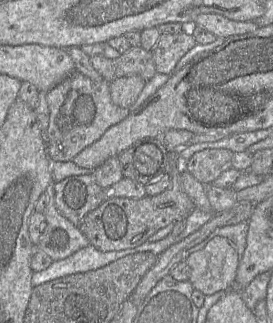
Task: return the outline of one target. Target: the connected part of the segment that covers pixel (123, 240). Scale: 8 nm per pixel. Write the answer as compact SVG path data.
M178 152L174 157L173 166L169 163L171 183L162 193L144 196L140 199L115 197L104 200L96 209L87 213L78 227L88 239L89 245L99 251L121 251L137 247L145 243L159 229L170 223L186 219L195 208L192 200L182 190L180 182L181 162Z

